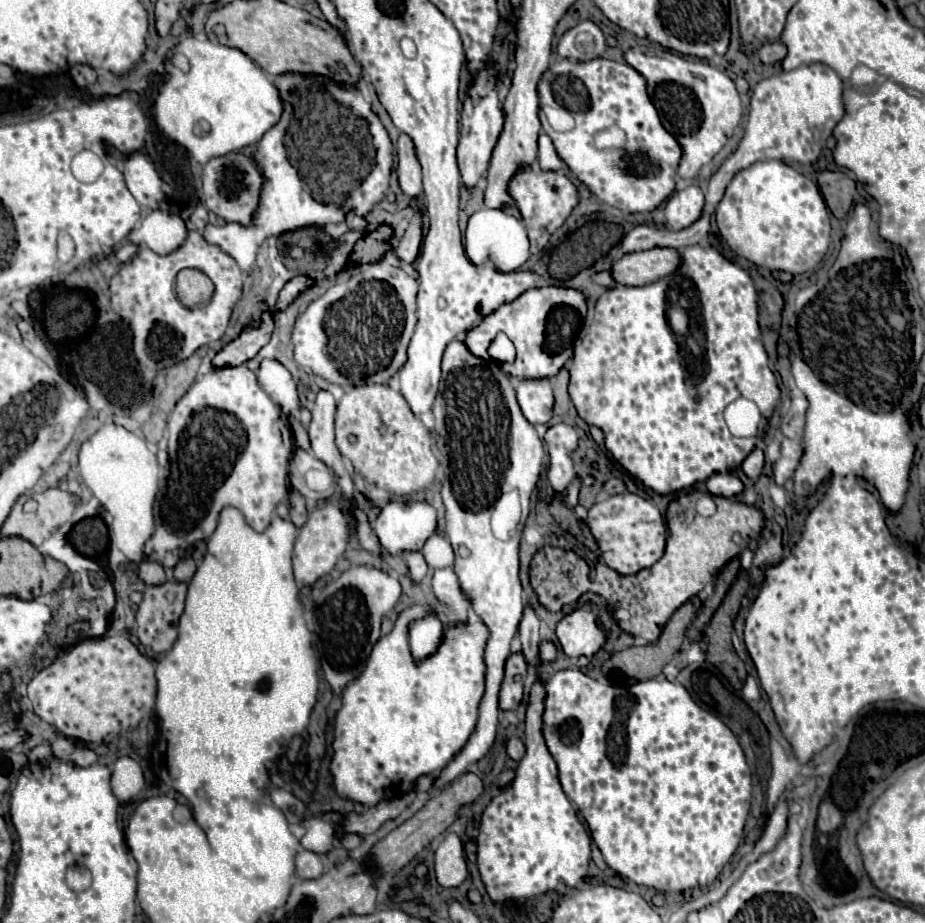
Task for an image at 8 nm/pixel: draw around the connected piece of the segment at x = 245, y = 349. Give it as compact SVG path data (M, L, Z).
M266 312L262 316L262 326L260 328L246 328L246 330L242 330L242 334L236 340L232 340L228 346L224 346L214 356L212 366L214 368L226 368L226 366L240 366L240 364L248 362L268 342L272 326L274 326L272 314Z

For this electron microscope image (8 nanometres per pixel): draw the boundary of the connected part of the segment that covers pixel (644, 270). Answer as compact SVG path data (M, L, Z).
M654 248L646 252L630 252L624 254L612 266L612 278L624 286L646 286L656 282L680 264L680 254L672 248Z

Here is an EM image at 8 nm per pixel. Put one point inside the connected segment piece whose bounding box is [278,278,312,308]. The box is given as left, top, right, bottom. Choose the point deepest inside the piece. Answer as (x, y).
(294, 287)

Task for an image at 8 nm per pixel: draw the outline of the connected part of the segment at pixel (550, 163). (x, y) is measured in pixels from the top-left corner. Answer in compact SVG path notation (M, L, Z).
M544 132L540 134L540 140L538 140L538 160L540 160L542 170L562 170L564 166L564 162L556 154L552 140Z

